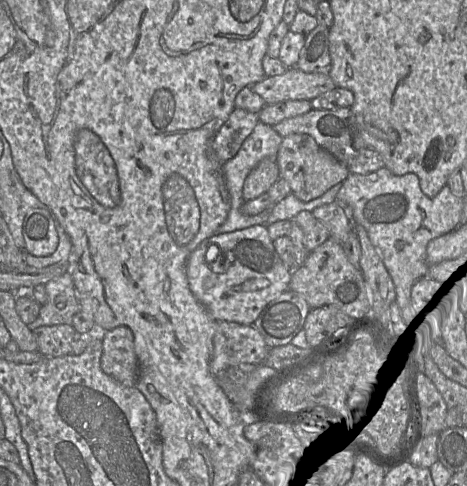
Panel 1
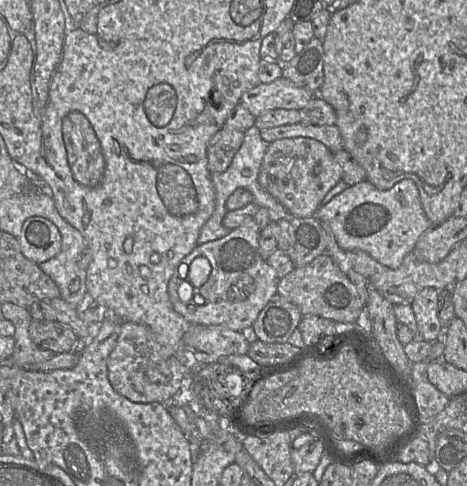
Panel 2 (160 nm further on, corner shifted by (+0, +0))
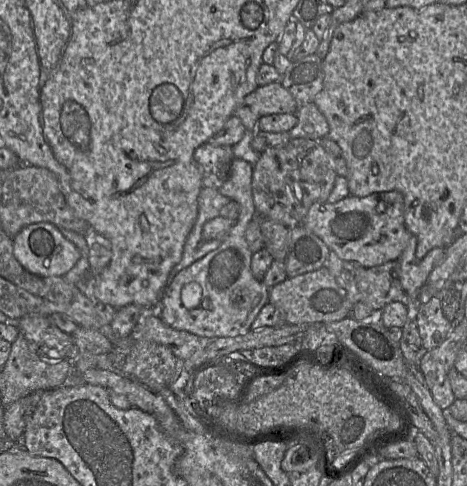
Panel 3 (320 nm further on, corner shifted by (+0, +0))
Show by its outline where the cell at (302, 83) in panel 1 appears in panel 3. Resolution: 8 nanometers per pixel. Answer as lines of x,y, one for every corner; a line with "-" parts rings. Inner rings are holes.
272,82
258,86
246,95
236,107
233,115
237,116
246,130
256,131
259,118
269,114
296,113
298,103
281,82

